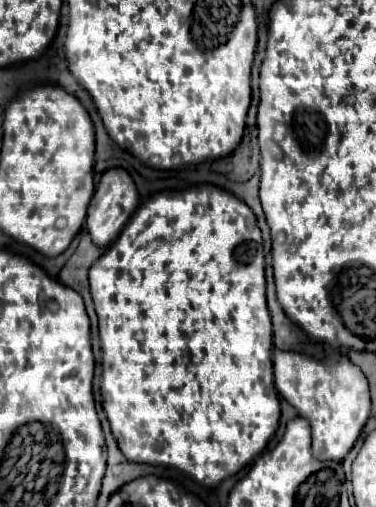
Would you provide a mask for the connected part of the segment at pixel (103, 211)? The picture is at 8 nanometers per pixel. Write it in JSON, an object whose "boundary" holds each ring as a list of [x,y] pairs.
{"boundary":[[[125,169],[105,171],[101,175],[101,181],[99,181],[99,185],[95,189],[95,195],[93,195],[93,199],[89,203],[89,209],[87,209],[85,227],[87,227],[93,243],[97,247],[109,247],[117,239],[121,229],[125,227],[129,217],[133,215],[135,207],[137,207],[137,189],[135,189],[135,183],[129,177],[129,173]]]}

